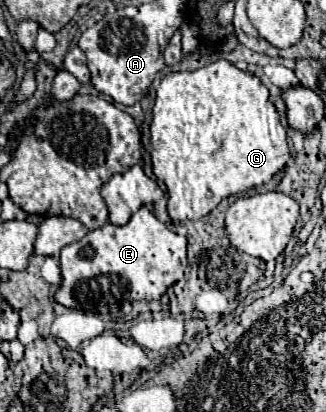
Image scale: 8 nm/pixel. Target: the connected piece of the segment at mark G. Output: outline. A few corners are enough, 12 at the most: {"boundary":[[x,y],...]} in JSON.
{"boundary":[[226,59],[156,89],[152,171],[200,219],[290,159],[256,75]]}

